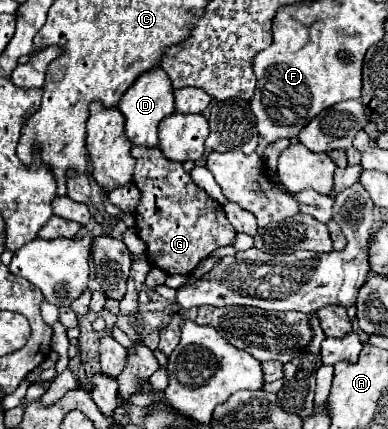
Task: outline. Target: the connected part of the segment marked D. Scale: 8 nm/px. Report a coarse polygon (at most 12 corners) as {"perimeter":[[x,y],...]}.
{"perimeter":[[164,70],[146,72],[122,96],[124,134],[158,148],[158,124],[174,110]]}

